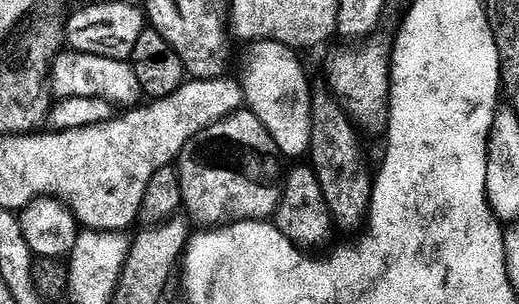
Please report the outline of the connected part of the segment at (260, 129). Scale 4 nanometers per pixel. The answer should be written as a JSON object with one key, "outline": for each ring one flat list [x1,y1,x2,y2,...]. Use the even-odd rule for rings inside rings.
{"outline":[[248,109,221,119,204,133,196,144,197,152,190,159,182,158,179,163,184,208,188,214,201,222,201,225,224,225,242,219,268,220,281,204,283,186,282,156,279,154,271,133]]}

